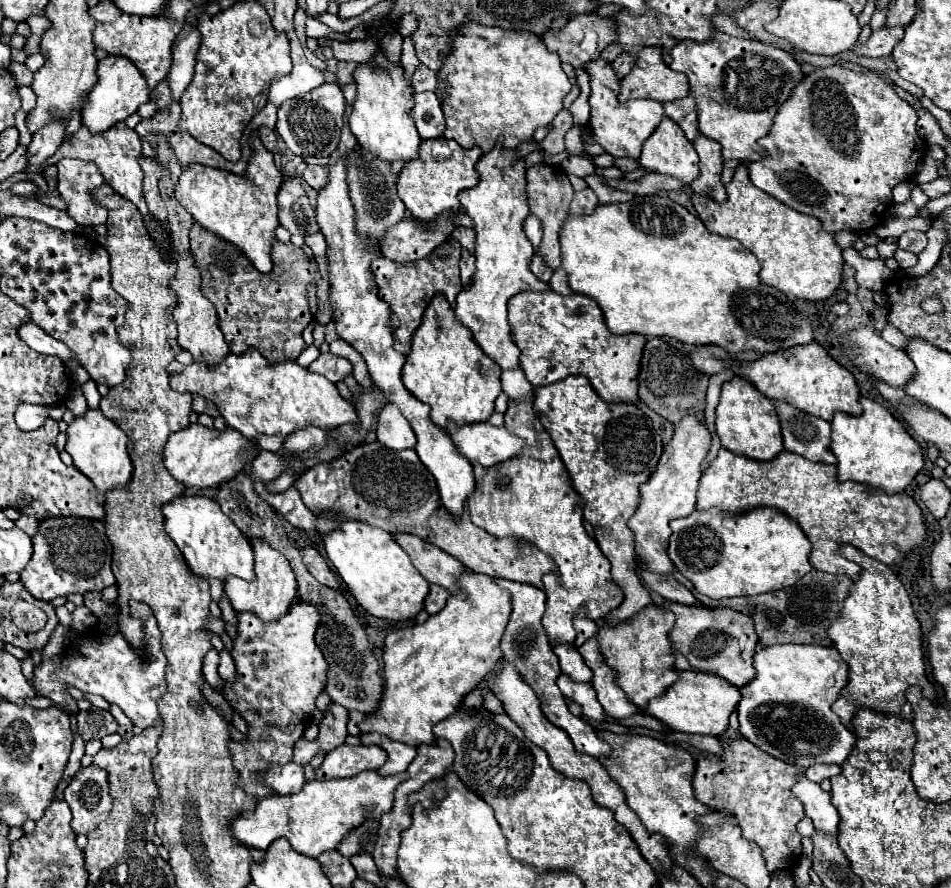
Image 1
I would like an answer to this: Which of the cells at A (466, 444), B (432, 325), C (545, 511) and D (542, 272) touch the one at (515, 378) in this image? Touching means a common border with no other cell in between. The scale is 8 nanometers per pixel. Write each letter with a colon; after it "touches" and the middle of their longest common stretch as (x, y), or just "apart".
A: apart
B: touches (501, 379)
C: touches (521, 399)
D: apart

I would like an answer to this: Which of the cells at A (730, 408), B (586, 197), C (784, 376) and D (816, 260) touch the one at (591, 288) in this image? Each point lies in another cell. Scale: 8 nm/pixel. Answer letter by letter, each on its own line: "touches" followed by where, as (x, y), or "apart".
A: apart
B: touches (585, 214)
C: touches (787, 348)
D: touches (748, 250)

